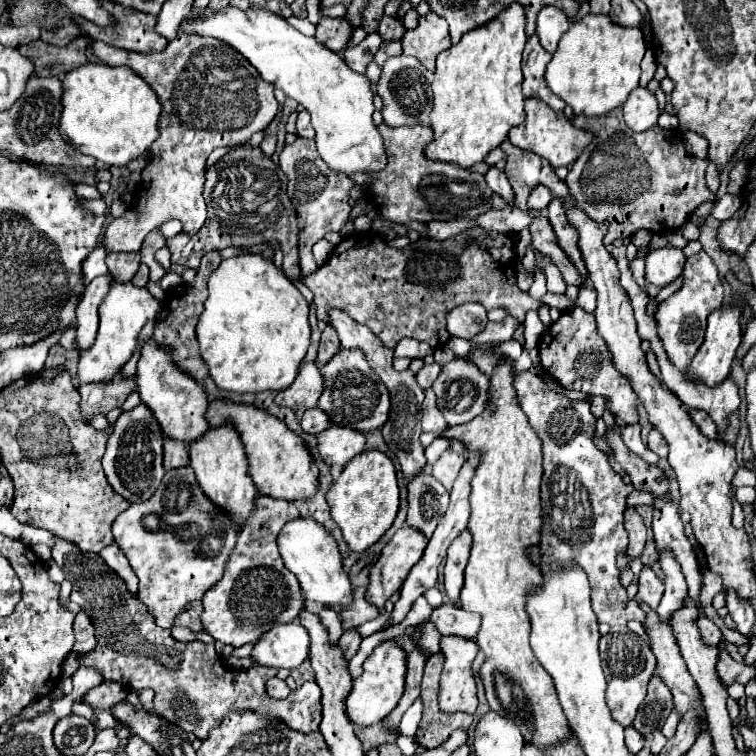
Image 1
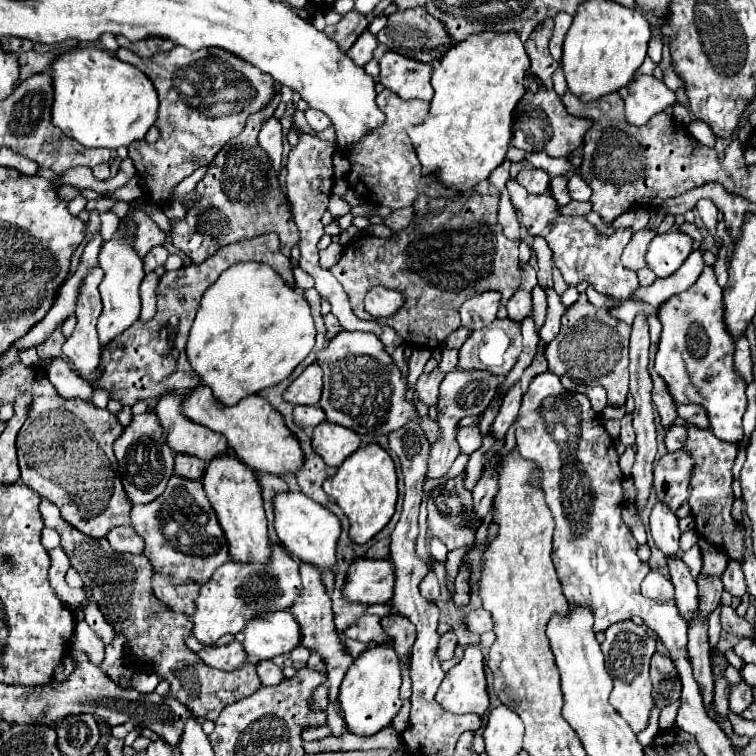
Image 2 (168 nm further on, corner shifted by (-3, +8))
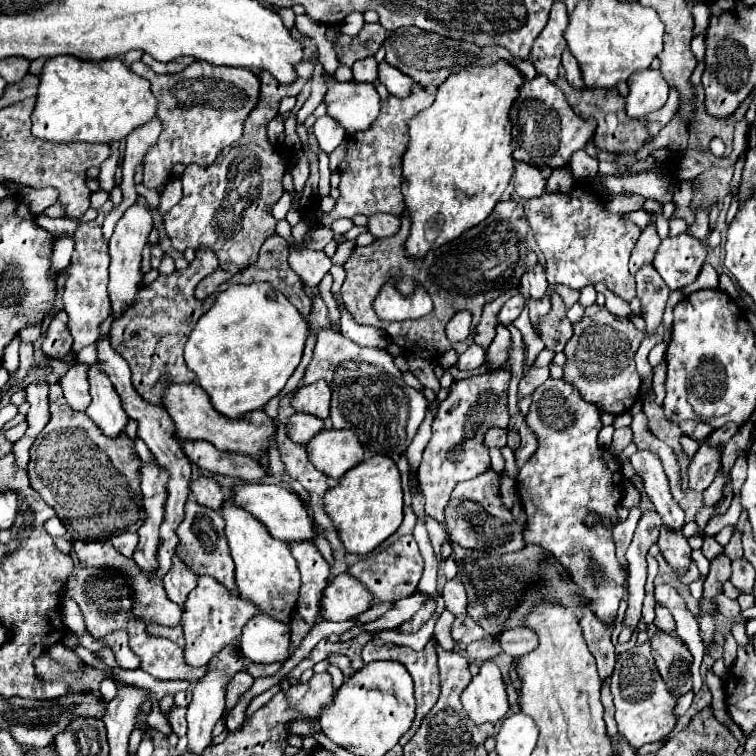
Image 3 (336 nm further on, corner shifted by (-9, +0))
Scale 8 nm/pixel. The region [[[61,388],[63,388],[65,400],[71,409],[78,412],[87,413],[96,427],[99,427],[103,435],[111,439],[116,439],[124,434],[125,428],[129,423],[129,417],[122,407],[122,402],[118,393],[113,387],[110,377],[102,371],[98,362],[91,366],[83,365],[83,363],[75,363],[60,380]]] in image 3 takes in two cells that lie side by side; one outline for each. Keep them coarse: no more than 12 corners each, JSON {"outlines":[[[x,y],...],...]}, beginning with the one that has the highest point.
{"outlines":[[[98,362],[88,370],[87,413],[103,435],[124,434],[130,418]],[[75,363],[60,380],[71,409],[91,404],[89,365]]]}

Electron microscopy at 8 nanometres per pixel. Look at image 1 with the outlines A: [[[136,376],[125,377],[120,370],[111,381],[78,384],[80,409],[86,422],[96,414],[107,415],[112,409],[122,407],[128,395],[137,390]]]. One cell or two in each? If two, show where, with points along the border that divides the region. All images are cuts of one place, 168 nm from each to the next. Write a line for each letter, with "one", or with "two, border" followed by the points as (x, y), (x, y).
A: one

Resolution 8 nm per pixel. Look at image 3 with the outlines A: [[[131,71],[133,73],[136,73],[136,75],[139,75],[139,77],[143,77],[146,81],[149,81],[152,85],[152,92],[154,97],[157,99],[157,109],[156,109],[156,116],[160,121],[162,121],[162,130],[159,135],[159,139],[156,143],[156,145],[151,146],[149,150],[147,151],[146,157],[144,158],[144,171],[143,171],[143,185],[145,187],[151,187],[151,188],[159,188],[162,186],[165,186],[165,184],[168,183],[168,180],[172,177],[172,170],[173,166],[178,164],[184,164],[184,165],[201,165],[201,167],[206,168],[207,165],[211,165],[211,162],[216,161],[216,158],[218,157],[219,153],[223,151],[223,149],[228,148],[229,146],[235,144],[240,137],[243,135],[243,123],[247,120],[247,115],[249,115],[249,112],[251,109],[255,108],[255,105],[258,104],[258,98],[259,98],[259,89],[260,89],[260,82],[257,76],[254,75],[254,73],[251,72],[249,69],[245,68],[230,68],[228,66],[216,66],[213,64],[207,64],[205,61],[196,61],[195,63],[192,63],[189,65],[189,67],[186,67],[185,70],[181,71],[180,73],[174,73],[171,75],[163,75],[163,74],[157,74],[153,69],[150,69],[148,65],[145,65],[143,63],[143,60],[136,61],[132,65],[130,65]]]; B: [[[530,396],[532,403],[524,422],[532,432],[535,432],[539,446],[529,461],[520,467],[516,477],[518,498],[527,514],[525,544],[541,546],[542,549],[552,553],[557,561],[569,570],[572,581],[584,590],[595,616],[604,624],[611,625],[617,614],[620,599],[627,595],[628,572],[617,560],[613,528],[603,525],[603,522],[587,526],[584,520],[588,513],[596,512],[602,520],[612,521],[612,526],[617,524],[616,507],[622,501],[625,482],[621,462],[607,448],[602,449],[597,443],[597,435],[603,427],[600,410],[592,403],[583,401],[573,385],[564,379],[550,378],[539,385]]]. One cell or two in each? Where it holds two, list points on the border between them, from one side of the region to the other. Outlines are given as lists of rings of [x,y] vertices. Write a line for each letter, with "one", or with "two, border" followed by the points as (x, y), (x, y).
A: one
B: one

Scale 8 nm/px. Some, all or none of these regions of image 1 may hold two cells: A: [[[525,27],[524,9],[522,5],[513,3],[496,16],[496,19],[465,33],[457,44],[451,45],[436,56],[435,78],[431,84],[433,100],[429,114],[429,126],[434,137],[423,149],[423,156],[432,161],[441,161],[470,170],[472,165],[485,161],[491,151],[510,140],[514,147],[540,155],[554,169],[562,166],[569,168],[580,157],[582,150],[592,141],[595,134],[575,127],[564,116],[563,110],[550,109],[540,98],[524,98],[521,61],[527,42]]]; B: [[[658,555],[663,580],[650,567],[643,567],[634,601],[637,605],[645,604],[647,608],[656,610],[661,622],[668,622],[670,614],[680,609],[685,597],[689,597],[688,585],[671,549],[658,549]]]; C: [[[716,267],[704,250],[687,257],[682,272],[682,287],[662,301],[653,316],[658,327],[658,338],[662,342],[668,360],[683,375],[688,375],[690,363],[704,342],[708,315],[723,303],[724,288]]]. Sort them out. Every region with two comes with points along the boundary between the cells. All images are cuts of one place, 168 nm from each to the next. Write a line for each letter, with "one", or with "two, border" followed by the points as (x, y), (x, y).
A: two, border (525, 98), (525, 117), (508, 132), (508, 139)
B: two, border (663, 580), (664, 589), (661, 599), (654, 609)
C: one

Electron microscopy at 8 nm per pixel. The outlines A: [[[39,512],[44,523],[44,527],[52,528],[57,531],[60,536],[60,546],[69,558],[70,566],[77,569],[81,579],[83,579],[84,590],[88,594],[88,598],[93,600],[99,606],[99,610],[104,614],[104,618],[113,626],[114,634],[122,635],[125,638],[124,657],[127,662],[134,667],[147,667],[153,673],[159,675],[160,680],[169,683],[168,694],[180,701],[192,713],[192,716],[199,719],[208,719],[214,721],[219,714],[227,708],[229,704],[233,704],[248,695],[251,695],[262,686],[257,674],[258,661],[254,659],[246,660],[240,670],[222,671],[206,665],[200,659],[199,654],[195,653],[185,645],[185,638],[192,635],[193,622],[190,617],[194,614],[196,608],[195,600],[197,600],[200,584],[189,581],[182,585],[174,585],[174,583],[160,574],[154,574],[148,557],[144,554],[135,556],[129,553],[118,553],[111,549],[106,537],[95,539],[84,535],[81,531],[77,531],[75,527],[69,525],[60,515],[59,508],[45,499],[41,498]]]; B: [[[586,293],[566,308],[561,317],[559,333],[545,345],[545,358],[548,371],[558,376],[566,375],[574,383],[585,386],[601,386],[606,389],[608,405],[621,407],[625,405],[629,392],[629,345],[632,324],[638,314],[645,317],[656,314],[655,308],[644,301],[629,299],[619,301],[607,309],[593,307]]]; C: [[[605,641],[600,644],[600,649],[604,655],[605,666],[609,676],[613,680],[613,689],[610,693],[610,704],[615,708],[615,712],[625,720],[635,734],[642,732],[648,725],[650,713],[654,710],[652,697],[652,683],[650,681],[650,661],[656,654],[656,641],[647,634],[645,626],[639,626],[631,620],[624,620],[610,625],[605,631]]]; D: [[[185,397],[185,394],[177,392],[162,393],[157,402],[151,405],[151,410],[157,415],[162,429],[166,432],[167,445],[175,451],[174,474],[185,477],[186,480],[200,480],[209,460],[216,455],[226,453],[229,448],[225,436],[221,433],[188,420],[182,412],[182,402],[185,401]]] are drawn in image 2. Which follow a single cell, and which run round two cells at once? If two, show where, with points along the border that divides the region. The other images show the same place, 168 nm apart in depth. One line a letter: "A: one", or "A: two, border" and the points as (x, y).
A: two, border (154, 574), (151, 577), (151, 587), (154, 596), (173, 610), (183, 612), (189, 618)
B: two, border (609, 310), (611, 315), (631, 326)
C: one
D: two, border (175, 454), (184, 452), (202, 458), (207, 462)

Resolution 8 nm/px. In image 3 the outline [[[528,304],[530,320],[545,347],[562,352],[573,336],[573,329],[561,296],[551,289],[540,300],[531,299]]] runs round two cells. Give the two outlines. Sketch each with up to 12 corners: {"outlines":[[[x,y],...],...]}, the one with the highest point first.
{"outlines":[[[549,291],[551,310],[534,325],[545,347],[562,352],[573,336],[561,296]],[[549,292],[540,300],[529,300],[528,314],[532,324],[551,310]]]}

